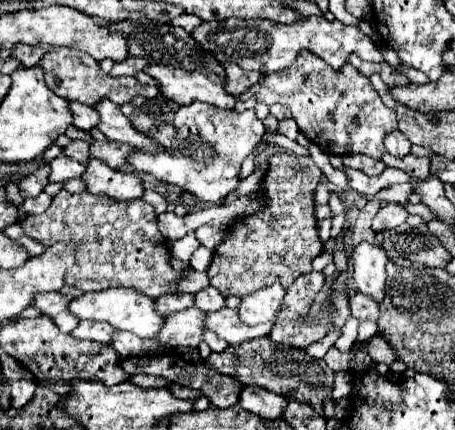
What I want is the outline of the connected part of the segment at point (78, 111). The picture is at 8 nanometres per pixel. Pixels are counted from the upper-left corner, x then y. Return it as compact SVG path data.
M70 103L70 109L72 109L72 115L74 115L74 127L78 129L84 129L84 131L90 131L92 127L98 127L100 119L98 119L98 111L92 109L92 107L86 107L82 103Z

